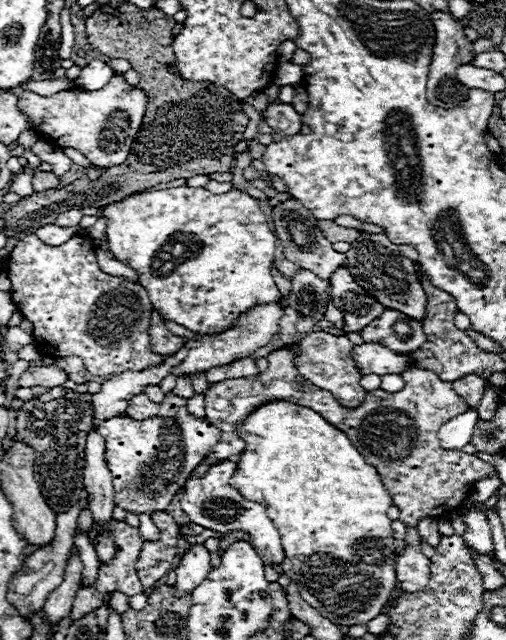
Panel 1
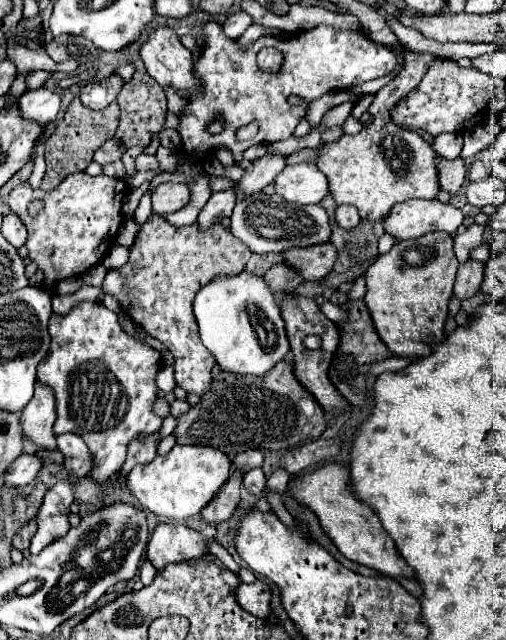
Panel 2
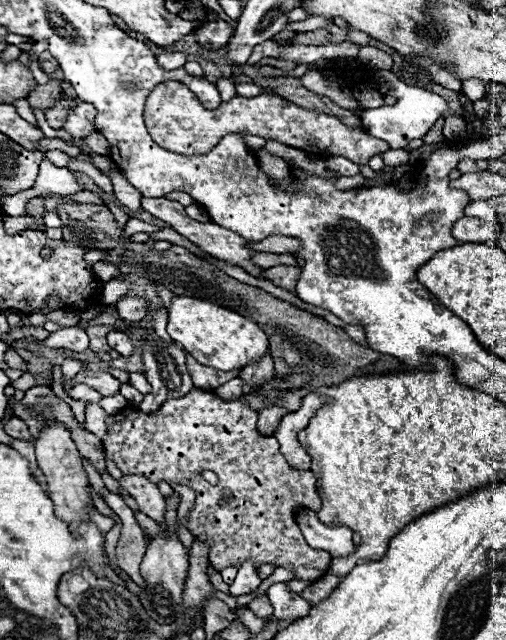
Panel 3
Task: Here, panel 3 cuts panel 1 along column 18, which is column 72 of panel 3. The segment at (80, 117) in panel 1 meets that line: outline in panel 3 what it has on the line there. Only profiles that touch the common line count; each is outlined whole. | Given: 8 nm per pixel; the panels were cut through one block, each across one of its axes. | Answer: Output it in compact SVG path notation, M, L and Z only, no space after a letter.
M62 94L62 96L56 100L56 104L54 104L52 108L48 108L48 112L46 112L48 124L50 124L54 130L62 128L64 122L66 122L66 118L68 118L68 114L70 114L70 110L72 110L78 102L80 102L78 96L64 96L64 94Z

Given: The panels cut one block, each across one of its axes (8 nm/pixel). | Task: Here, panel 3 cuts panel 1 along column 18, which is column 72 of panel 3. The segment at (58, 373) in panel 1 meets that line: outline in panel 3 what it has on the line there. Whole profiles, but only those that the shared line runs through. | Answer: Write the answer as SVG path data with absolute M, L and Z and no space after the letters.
M84 370L78 372L72 380L72 384L86 384L90 388L94 388L96 392L100 392L102 396L114 396L120 392L120 380L116 380L112 374L104 372L104 370Z

